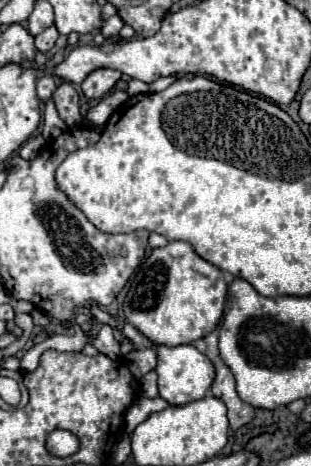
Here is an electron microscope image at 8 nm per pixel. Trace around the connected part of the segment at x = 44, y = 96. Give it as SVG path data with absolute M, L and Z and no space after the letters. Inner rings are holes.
M41 77L39 81L37 81L37 97L45 103L45 101L49 101L51 99L51 95L53 95L53 91L55 91L55 79L53 77Z

